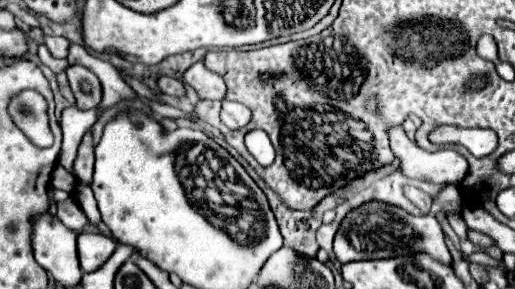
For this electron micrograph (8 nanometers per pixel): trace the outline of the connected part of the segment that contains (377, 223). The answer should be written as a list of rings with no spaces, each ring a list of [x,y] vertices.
[[[382,201],[362,203],[342,219],[340,229],[334,237],[334,253],[340,263],[428,253],[432,259],[440,261],[442,265],[452,265],[452,255],[444,243],[444,233],[440,223],[436,221],[436,215],[416,217],[396,205]]]

